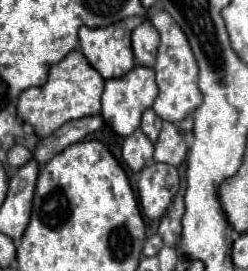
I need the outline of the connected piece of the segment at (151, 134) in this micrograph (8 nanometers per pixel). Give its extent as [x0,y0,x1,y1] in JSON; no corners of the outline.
[142,108,162,142]

